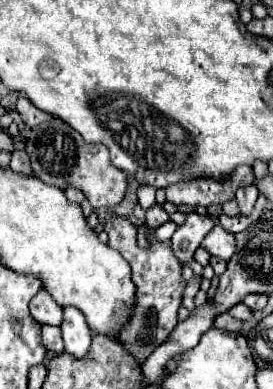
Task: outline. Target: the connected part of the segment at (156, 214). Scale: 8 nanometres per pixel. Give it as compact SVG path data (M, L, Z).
M155 205L153 209L147 211L147 221L145 221L145 225L157 229L159 225L163 225L163 223L167 223L167 221L171 221L171 217L169 217L169 213L167 213L163 207Z

